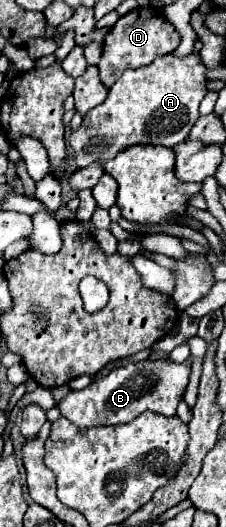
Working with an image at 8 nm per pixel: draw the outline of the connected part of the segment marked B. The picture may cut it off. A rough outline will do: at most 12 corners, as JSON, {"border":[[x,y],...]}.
{"border":[[192,358],[120,364],[70,390],[58,410],[80,428],[174,416]]}

